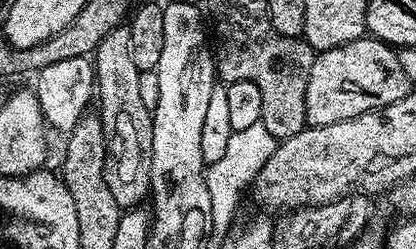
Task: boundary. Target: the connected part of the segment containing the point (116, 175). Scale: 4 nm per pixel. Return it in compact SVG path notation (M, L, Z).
M128 26L111 30L103 42L99 42L95 53L95 96L98 101L101 99L99 115L107 142L107 186L123 210L144 205L151 196L149 183L153 114L142 101L139 91L140 74L141 71L131 59L131 30Z

